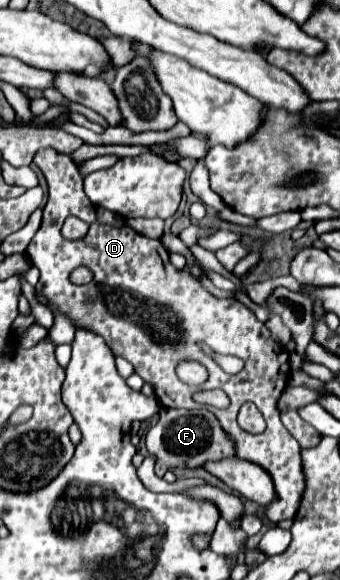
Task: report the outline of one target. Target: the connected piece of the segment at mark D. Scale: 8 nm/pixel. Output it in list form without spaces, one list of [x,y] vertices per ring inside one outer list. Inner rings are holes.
[[[46,148],[36,154],[34,164],[42,170],[48,182],[48,202],[42,210],[42,226],[26,250],[32,266],[40,270],[36,290],[58,306],[60,312],[70,316],[76,326],[102,336],[114,356],[126,358],[134,366],[134,372],[154,386],[158,400],[166,408],[200,408],[200,404],[192,400],[196,386],[180,382],[176,366],[182,358],[194,358],[206,366],[208,380],[200,384],[198,390],[222,388],[230,398],[228,408],[208,410],[218,418],[226,436],[234,442],[236,456],[262,466],[274,480],[276,500],[264,506],[264,518],[270,522],[292,520],[304,490],[304,474],[300,446],[280,422],[278,412],[278,398],[290,378],[290,356],[286,348],[272,342],[270,330],[258,322],[250,308],[236,300],[212,296],[186,268],[174,268],[160,240],[138,234],[128,226],[114,228],[98,224],[96,208],[82,190],[82,176],[66,154]],[[68,216],[76,216],[90,226],[86,238],[76,242],[62,238],[60,228]],[[78,266],[86,266],[94,272],[90,284],[76,286],[68,280],[70,272]],[[134,318],[140,318],[140,322],[134,322]],[[160,340],[176,340],[176,346],[162,344]],[[200,344],[208,346],[214,354],[244,360],[244,368],[238,374],[226,374],[218,362],[200,348]],[[244,402],[254,402],[264,414],[266,430],[262,434],[248,434],[237,424],[238,410]]]

